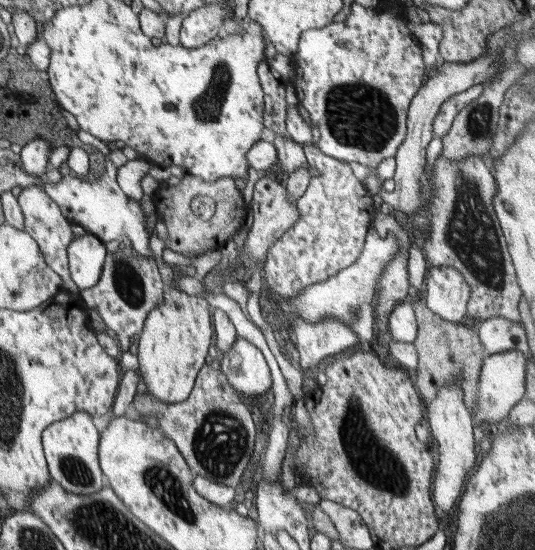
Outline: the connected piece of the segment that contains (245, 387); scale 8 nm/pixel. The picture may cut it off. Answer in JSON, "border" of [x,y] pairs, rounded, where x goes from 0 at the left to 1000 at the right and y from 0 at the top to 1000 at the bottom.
{"border":[[[443,615],[430,636],[409,647],[411,673],[458,727],[495,716],[508,702],[505,669],[486,638],[460,616]]]}

